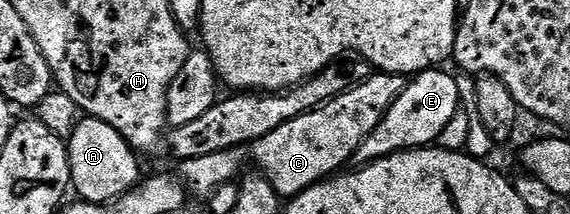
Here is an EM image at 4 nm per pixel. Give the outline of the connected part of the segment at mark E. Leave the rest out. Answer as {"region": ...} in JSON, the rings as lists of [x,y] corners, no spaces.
{"region":[[[440,67],[429,68],[426,72],[418,72],[406,83],[403,94],[395,100],[395,106],[387,110],[383,122],[371,130],[371,134],[359,146],[353,155],[352,163],[357,166],[373,164],[396,152],[410,152],[412,148],[428,148],[437,144],[439,134],[443,134],[447,122],[455,118],[462,107],[461,88],[457,80],[449,72],[441,72]]]}

